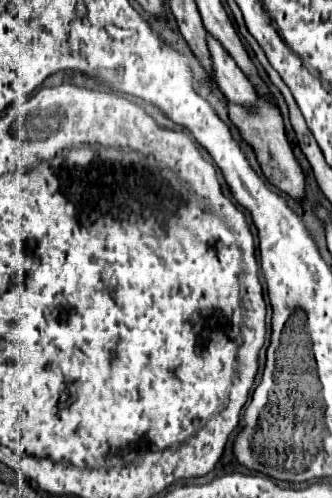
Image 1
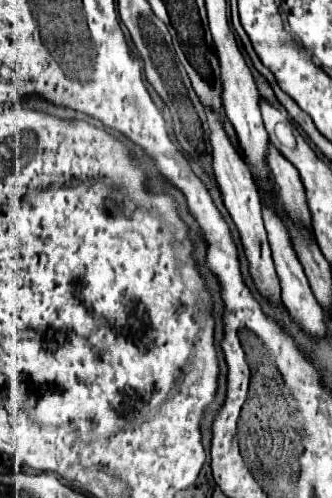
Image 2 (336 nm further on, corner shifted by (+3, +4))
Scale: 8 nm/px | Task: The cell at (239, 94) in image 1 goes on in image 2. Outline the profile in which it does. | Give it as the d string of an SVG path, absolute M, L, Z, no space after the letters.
M273 146L267 148L267 166L273 174L273 182L279 192L279 200L283 200L283 208L291 212L295 222L303 222L311 228L311 214L307 210L307 200L303 192L303 184L299 180L299 172L295 172L293 164Z

